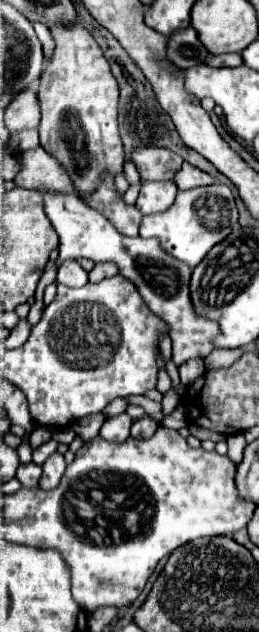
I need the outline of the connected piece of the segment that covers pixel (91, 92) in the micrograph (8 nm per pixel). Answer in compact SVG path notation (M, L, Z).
M77 18L71 26L55 24L49 28L55 50L51 54L51 60L47 62L41 82L39 82L39 106L41 106L41 124L39 124L39 136L41 146L59 158L59 162L65 166L65 170L71 174L71 180L75 182L79 192L93 192L95 186L101 180L103 172L119 174L123 170L123 144L117 130L117 100L119 100L119 88L117 82L109 70L107 58L103 58L103 50L91 36L91 32L81 24Z

